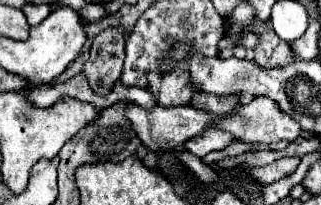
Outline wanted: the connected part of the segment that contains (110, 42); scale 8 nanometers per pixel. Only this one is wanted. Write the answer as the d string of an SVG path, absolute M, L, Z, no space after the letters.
M107 28L91 44L91 58L85 64L85 74L95 94L109 94L113 82L121 76L125 60L125 30Z

